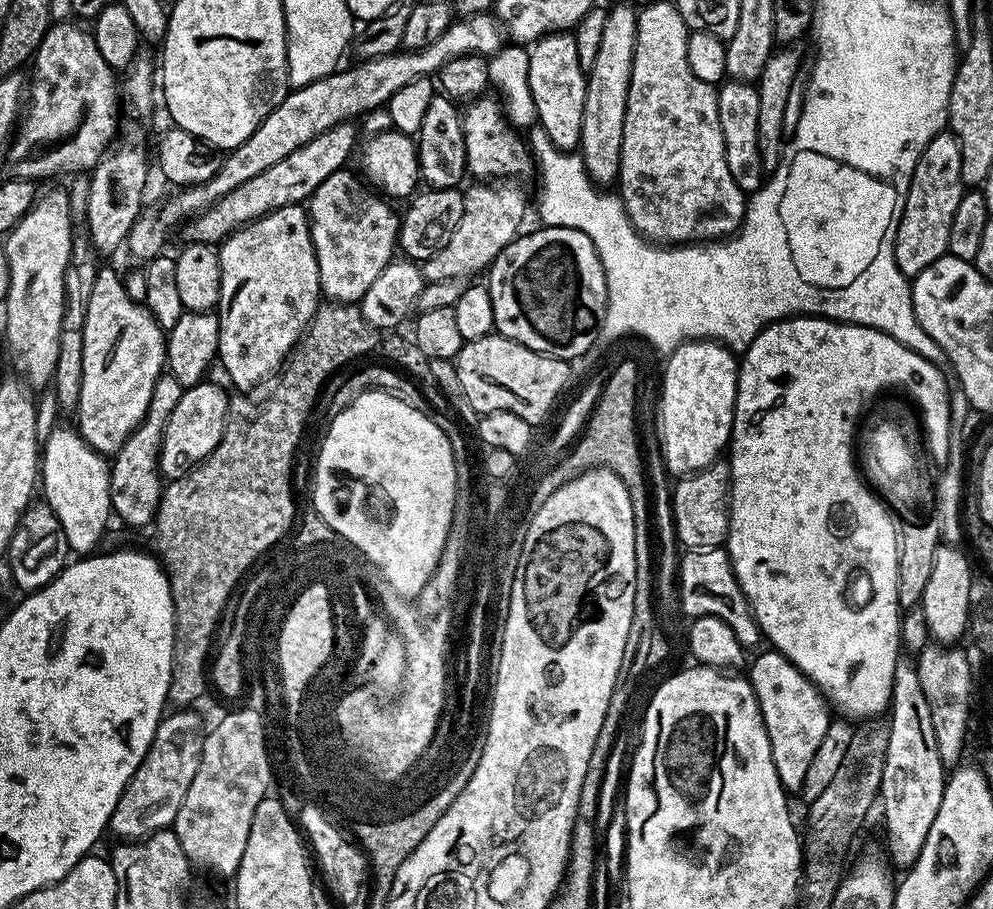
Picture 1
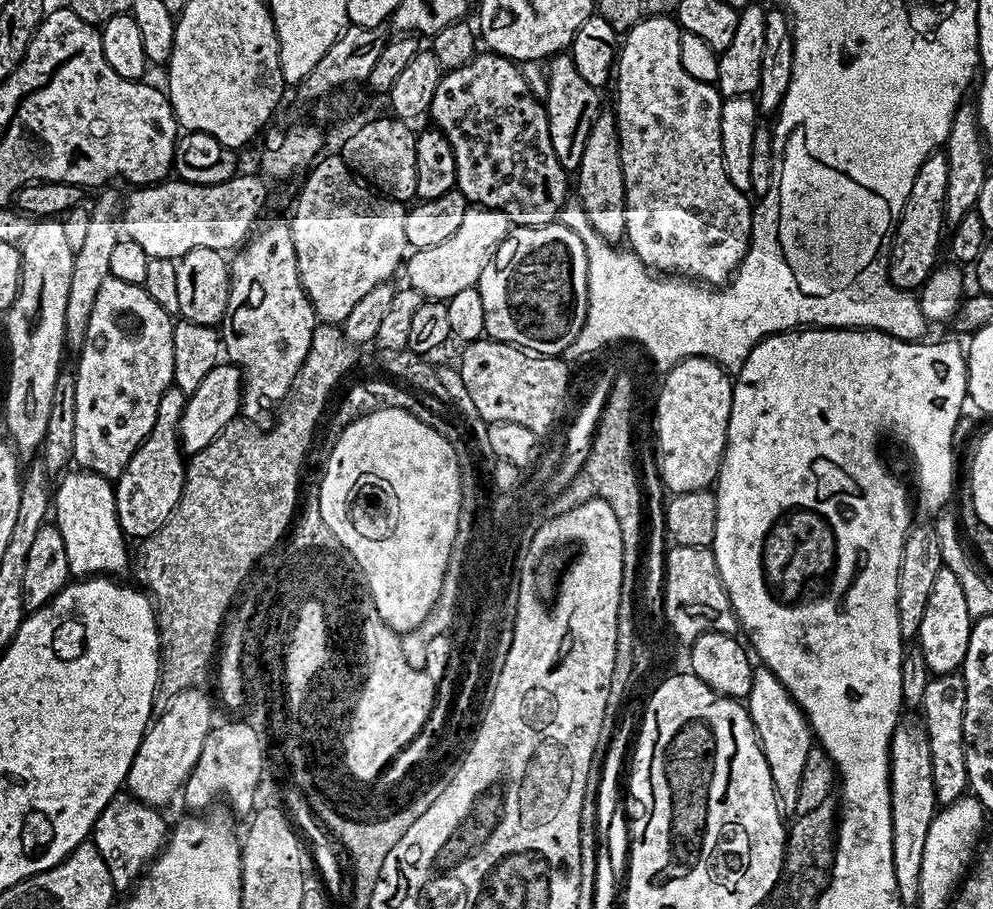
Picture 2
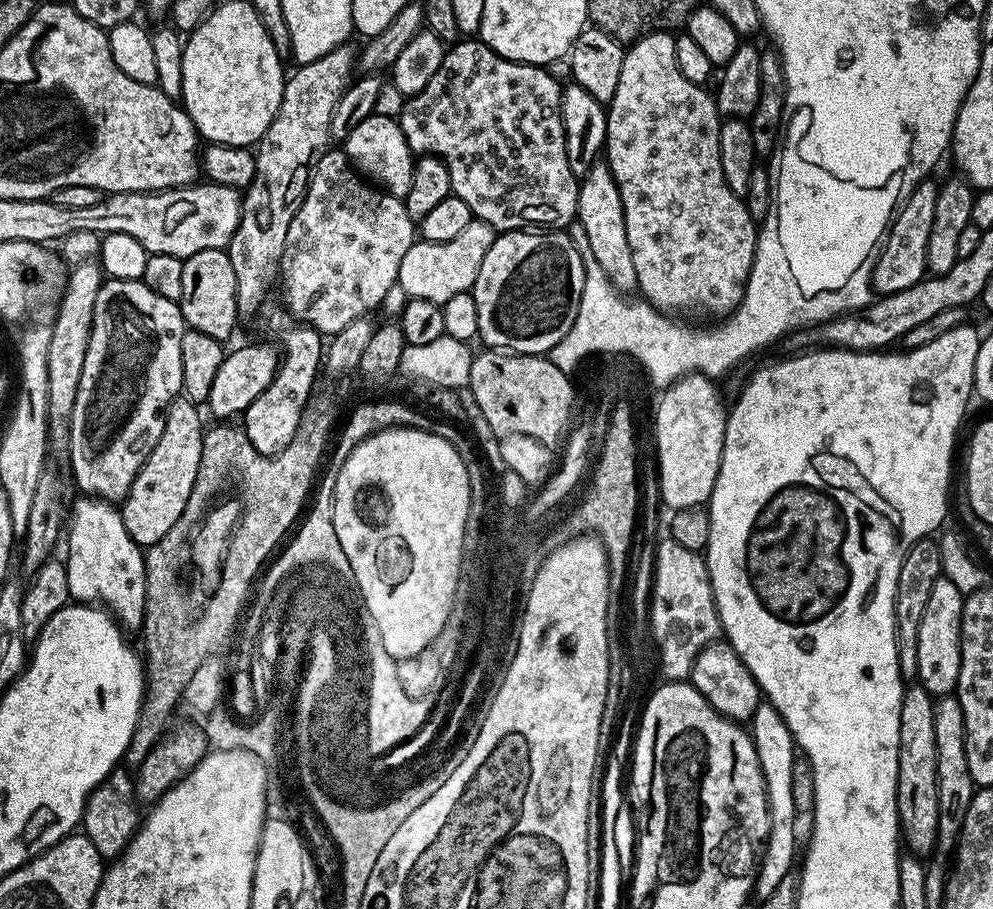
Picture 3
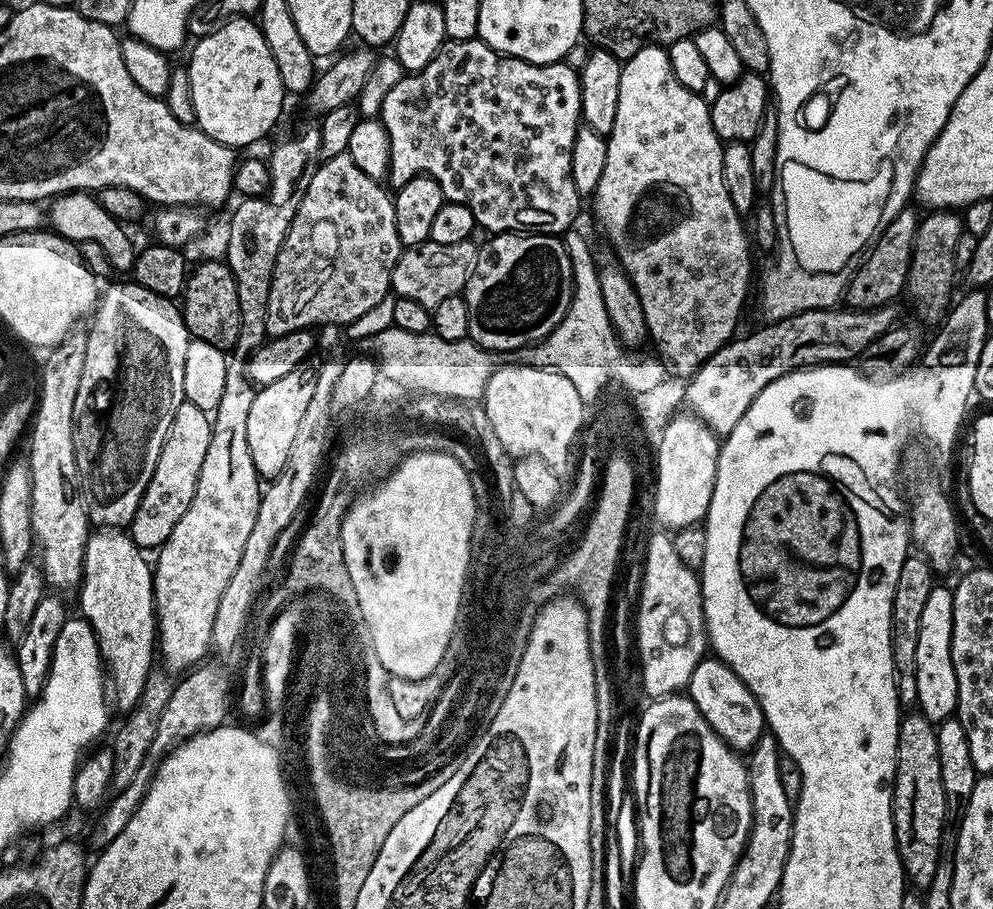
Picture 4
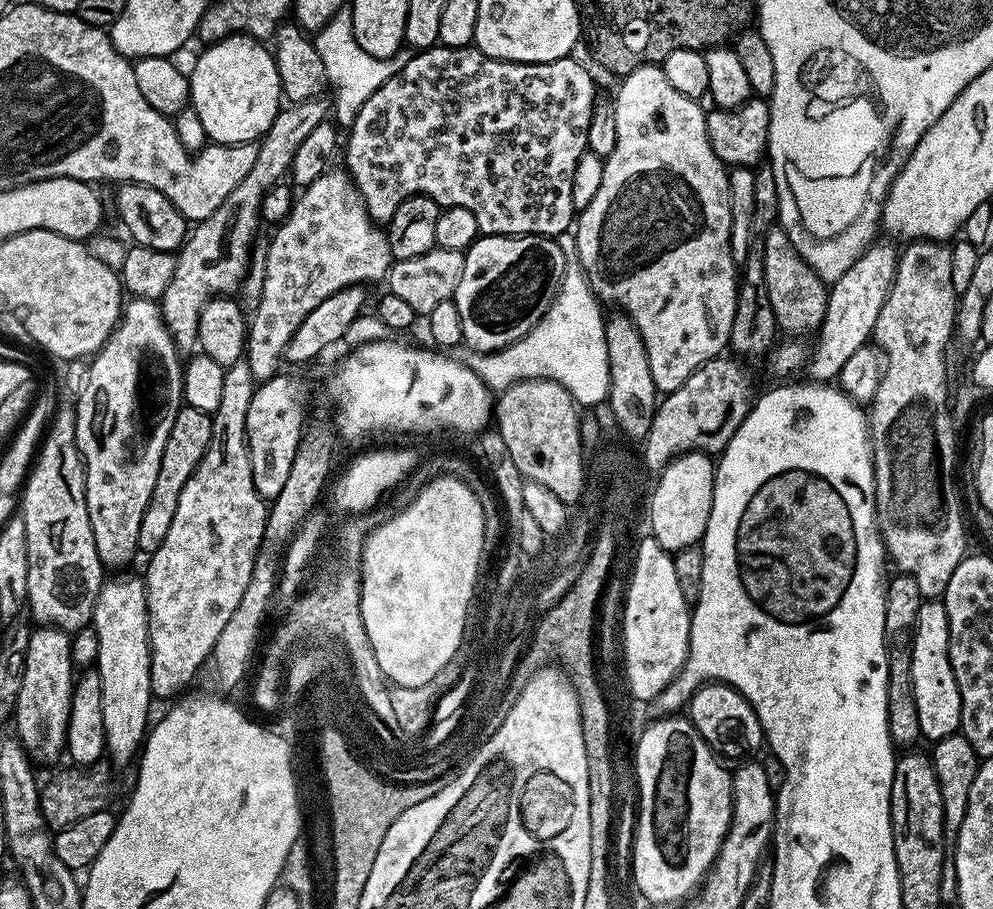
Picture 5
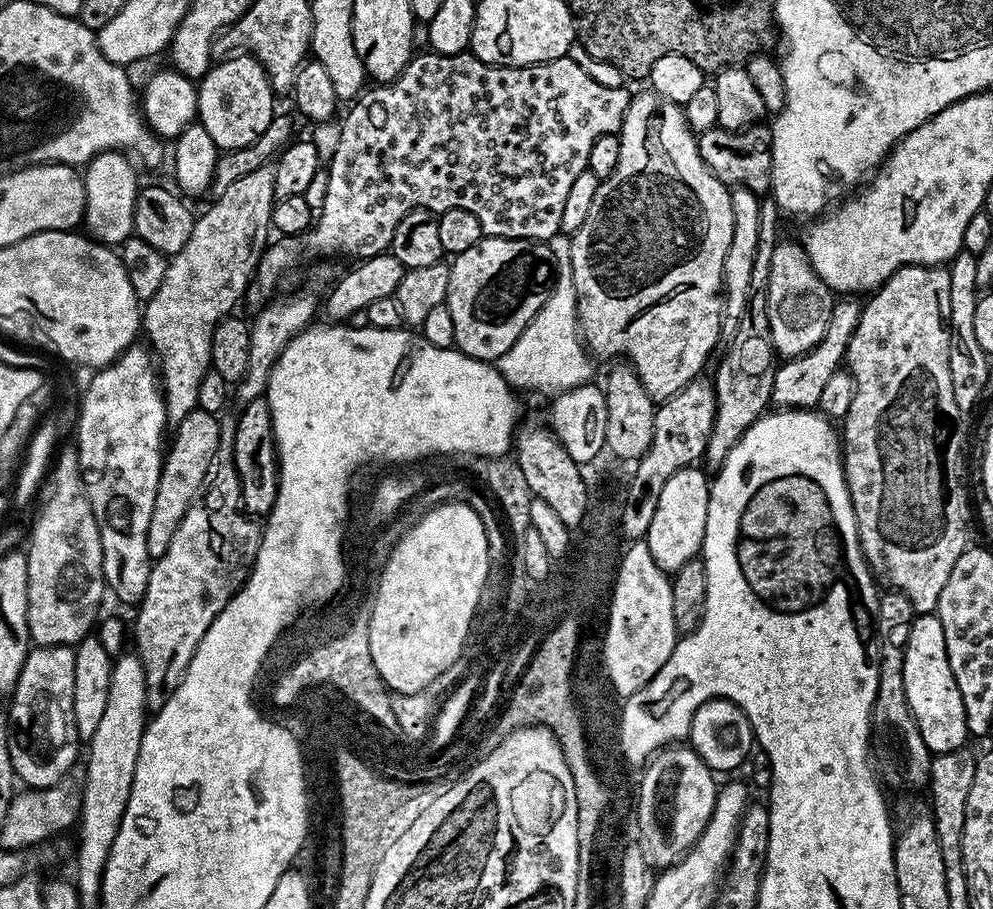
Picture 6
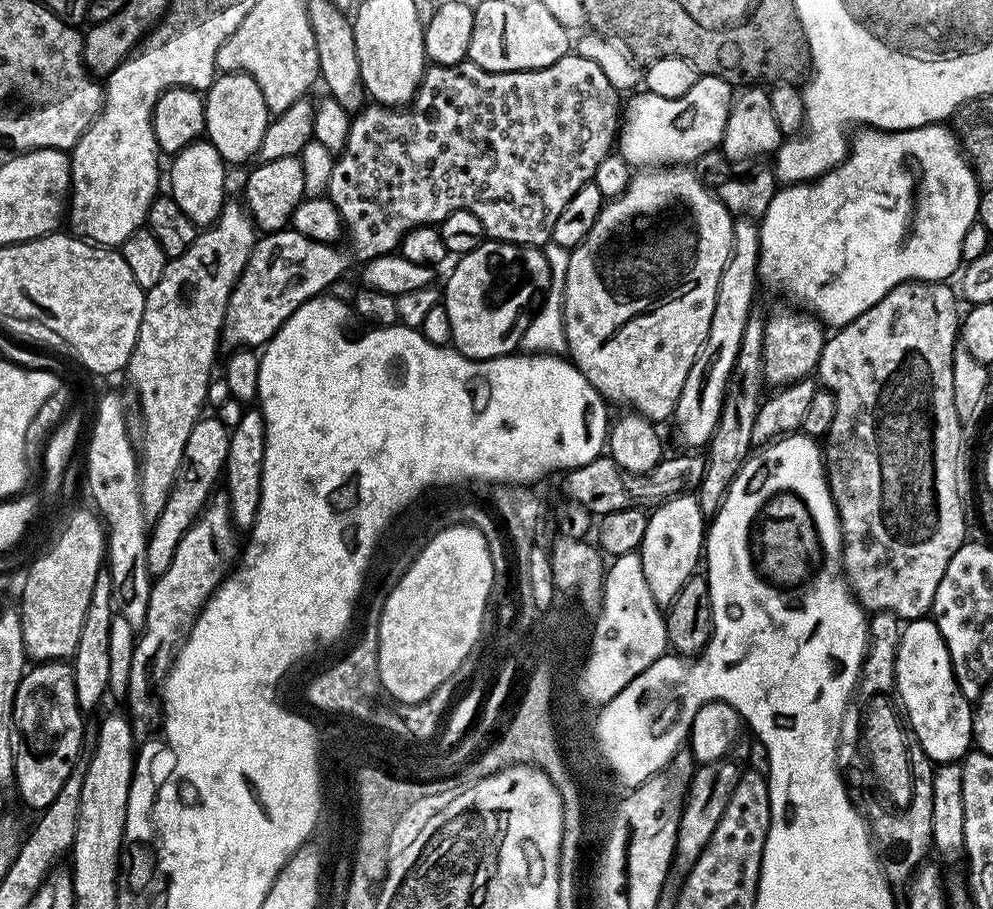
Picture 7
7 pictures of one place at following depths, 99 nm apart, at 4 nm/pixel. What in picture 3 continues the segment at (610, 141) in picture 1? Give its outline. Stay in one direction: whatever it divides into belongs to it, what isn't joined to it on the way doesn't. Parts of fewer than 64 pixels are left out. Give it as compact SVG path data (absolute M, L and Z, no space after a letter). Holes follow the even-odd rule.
M606 162L590 166L590 170L579 181L576 220L586 230L590 250L602 266L602 274L610 281L617 292L632 294L637 291L638 274L634 270L634 254L630 254L630 238L626 238L626 218L622 210L622 196L618 194L618 184Z

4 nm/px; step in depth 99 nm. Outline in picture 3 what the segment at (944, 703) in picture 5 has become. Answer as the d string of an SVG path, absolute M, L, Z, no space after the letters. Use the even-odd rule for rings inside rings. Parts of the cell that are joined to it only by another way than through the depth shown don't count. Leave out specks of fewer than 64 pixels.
M942 574L930 590L930 599L926 602L926 614L918 626L918 683L934 698L955 693L960 673L960 623L965 593L954 586Z

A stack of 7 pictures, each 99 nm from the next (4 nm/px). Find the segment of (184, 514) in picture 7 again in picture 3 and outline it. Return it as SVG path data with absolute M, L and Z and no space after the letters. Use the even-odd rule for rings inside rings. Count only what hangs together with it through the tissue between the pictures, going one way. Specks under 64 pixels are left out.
M183 394L172 399L164 411L164 429L162 438L158 438L158 446L154 446L154 450L150 450L150 458L142 462L138 478L134 478L126 498L119 505L126 534L130 534L141 549L147 550L154 546L154 542L162 542L162 538L174 530L174 522L182 518L186 502L190 502L190 490L194 490L194 478L198 478L198 466L202 462L202 442L206 431L200 411L198 405Z

